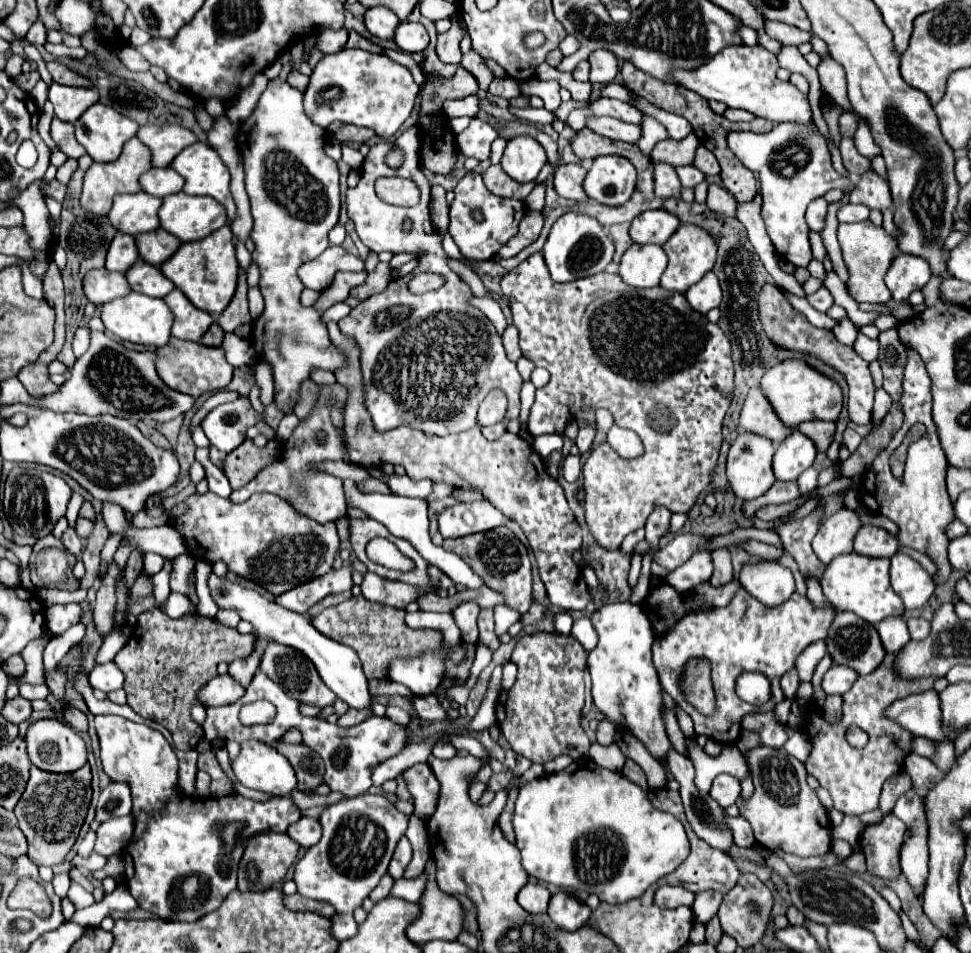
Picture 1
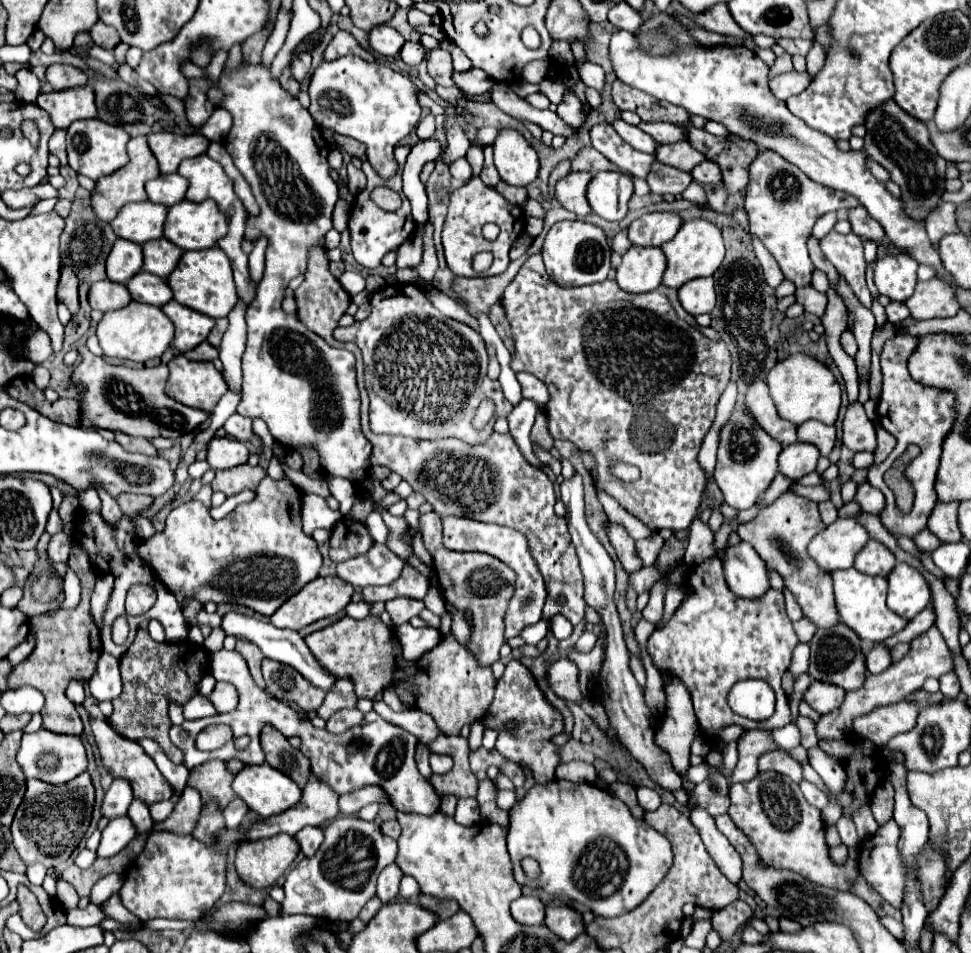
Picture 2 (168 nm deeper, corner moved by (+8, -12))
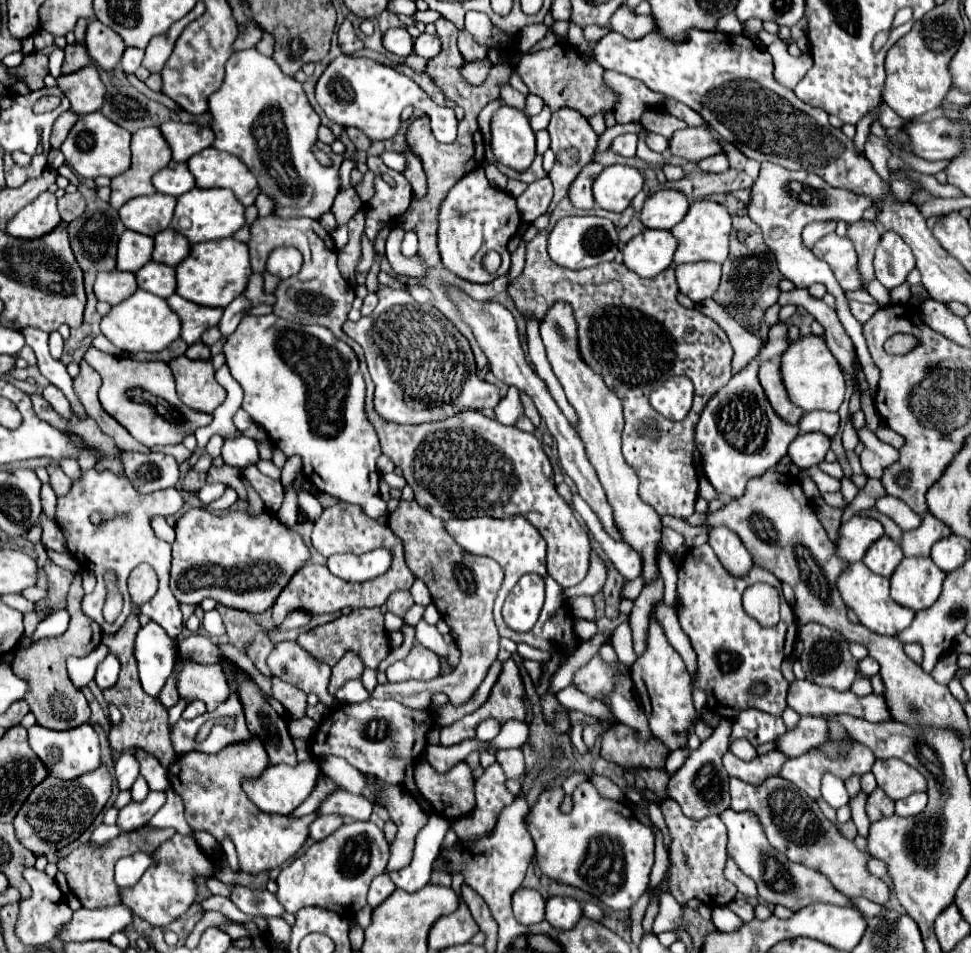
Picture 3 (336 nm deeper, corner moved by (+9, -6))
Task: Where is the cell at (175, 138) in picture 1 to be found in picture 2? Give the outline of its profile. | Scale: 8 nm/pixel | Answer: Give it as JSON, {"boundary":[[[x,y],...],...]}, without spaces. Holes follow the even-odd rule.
{"boundary":[[[156,132],[156,134],[148,134],[148,144],[160,162],[160,172],[172,174],[178,170],[182,160],[206,154],[210,140],[204,138],[202,134]]]}

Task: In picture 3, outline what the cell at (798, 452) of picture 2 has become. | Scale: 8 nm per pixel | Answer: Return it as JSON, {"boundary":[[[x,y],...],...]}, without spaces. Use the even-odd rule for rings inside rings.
{"boundary":[[[811,432],[811,434],[799,434],[789,444],[787,456],[797,468],[807,468],[823,462],[827,450],[829,450],[829,438],[825,434]]]}

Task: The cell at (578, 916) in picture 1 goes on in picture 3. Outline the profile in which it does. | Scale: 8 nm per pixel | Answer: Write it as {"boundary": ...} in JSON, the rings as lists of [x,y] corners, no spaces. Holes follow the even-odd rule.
{"boundary":[[[553,896],[545,904],[545,920],[559,930],[571,930],[581,916],[583,916],[583,908],[573,898]]]}

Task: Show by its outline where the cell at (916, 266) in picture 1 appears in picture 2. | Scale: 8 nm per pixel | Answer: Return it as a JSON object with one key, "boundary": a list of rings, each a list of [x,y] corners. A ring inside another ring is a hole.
{"boundary":[[[882,242],[878,246],[878,260],[874,266],[874,284],[880,294],[890,300],[904,302],[912,296],[916,286],[916,260],[910,260],[908,254],[890,254],[888,244]]]}

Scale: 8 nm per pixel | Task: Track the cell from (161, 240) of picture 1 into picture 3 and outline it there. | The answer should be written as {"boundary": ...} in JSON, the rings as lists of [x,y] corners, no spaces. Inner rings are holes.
{"boundary":[[[167,228],[153,236],[155,248],[153,248],[153,260],[167,266],[177,266],[183,258],[189,254],[189,242],[183,234],[175,232],[173,228]]]}

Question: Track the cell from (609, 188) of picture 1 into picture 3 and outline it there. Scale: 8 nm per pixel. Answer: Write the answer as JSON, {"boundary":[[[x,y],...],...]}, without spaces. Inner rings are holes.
{"boundary":[[[613,164],[603,168],[603,172],[593,182],[595,202],[609,212],[623,212],[635,194],[643,188],[643,176],[631,166]]]}

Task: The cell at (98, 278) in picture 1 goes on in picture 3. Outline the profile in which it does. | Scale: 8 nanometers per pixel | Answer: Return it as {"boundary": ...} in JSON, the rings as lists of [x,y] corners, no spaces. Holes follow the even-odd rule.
{"boundary":[[[111,270],[111,272],[101,272],[97,276],[93,288],[95,288],[97,300],[115,306],[115,304],[127,300],[127,296],[131,296],[137,290],[137,282],[131,272]]]}

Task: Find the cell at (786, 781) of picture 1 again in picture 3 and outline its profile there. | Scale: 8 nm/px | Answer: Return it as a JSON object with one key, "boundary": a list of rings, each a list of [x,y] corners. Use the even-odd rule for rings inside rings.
{"boundary":[[[769,776],[763,784],[753,786],[739,778],[731,778],[731,810],[753,812],[759,818],[759,824],[763,826],[763,832],[775,850],[783,852],[791,862],[825,874],[831,884],[845,896],[863,896],[875,904],[887,902],[889,886],[881,878],[869,874],[865,868],[869,854],[859,852],[851,840],[843,838],[837,830],[837,824],[829,822],[819,810],[819,804],[803,790],[799,790],[793,782],[781,776]]]}

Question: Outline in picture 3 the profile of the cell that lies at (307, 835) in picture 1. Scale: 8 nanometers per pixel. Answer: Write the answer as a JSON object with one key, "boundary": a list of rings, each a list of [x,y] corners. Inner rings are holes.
{"boundary":[[[329,814],[329,816],[319,816],[311,826],[309,826],[309,838],[313,842],[325,840],[331,832],[335,832],[339,826],[343,824],[343,818],[337,814]]]}

